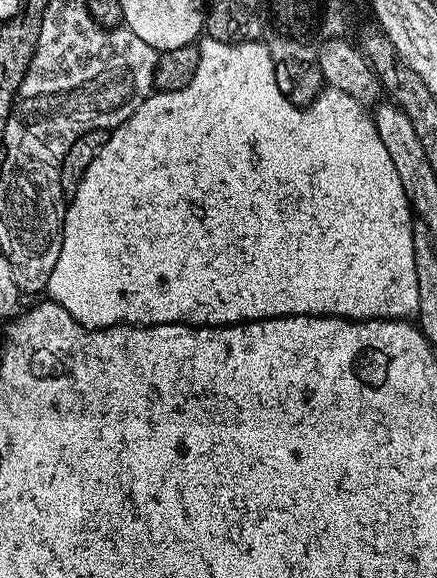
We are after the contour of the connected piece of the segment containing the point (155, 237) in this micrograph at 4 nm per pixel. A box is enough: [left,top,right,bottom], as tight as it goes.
[46,35,419,329]

